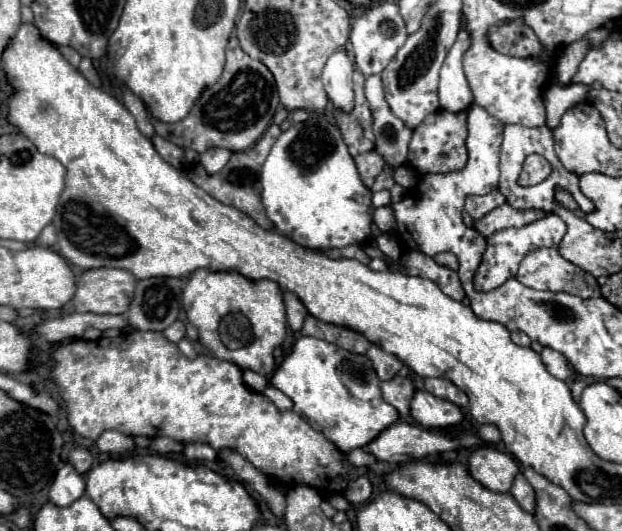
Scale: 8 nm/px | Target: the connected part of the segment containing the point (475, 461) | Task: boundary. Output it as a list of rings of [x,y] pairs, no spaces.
[[[482,447],[470,455],[468,471],[486,489],[494,493],[508,493],[518,473],[518,465],[510,455]]]

